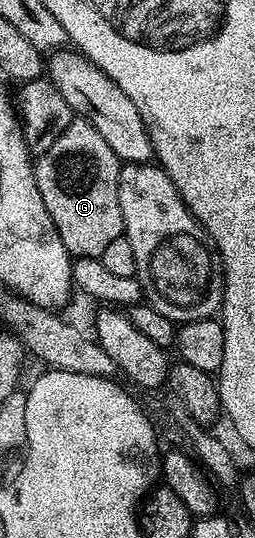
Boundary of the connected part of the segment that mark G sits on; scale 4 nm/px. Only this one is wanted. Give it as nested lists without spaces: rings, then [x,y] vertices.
[[[77,118],[66,133],[35,160],[34,166],[38,193],[42,193],[46,213],[50,213],[50,221],[54,221],[54,229],[58,229],[58,237],[62,237],[62,245],[66,245],[69,255],[98,259],[110,241],[123,236],[122,205],[118,205],[122,161],[114,149],[106,145],[106,137],[102,137],[94,125]]]

